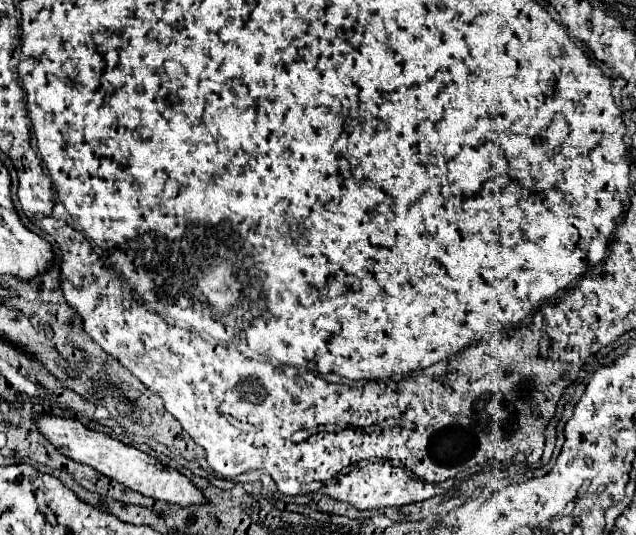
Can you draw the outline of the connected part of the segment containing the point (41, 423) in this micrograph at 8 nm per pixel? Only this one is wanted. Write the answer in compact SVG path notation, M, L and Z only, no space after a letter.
M41 416L37 420L37 428L65 456L69 456L75 462L81 462L81 464L87 464L87 466L99 470L107 478L121 482L125 488L129 488L133 492L139 492L139 494L149 496L153 500L179 504L179 506L193 506L193 504L205 504L207 502L203 492L199 488L195 488L191 484L191 480L187 476L183 476L181 472L171 470L167 466L161 466L161 462L157 458L147 456L147 454L143 454L131 446L125 446L123 442L119 442L107 434L89 430L77 420L57 418L57 416Z

